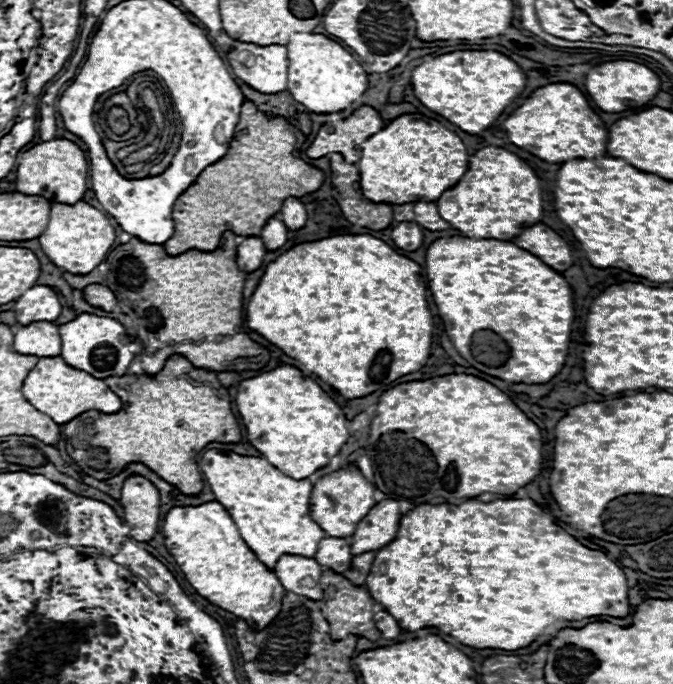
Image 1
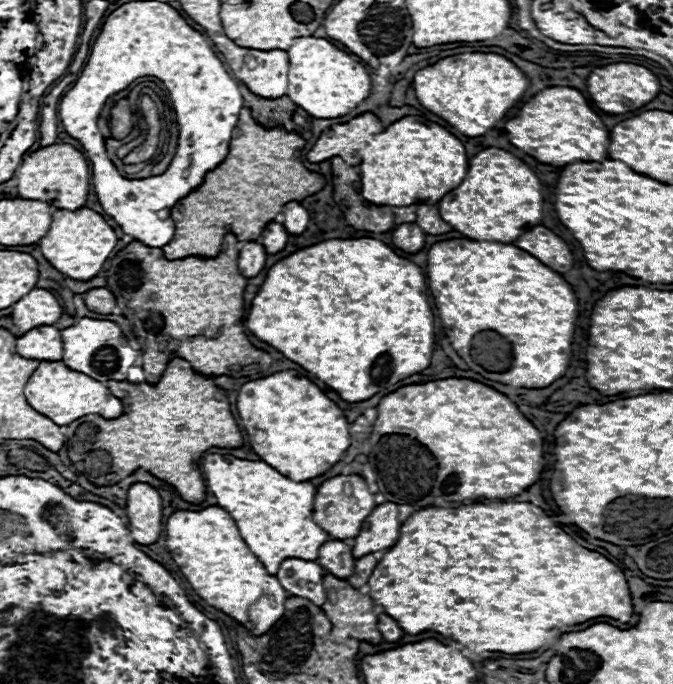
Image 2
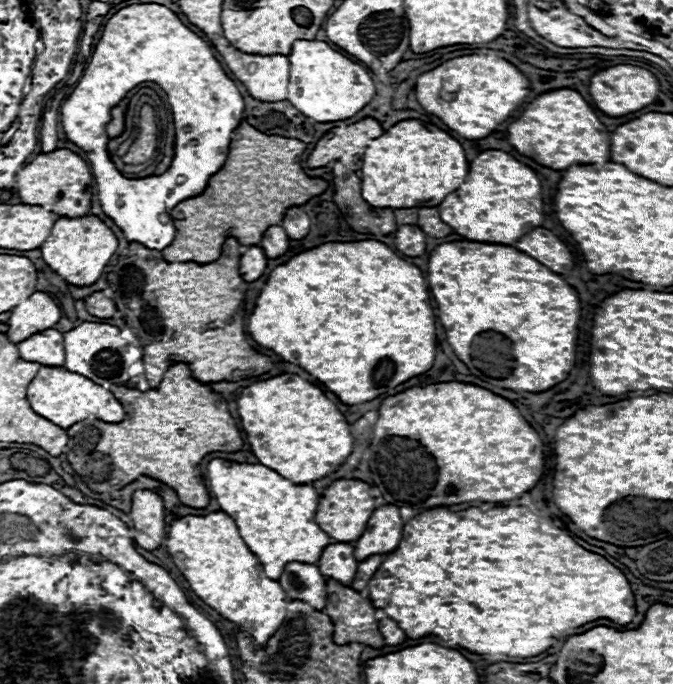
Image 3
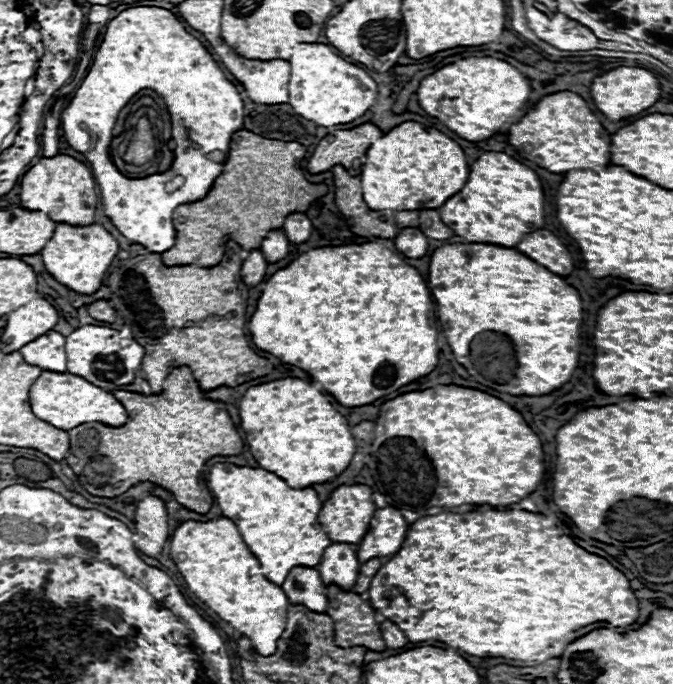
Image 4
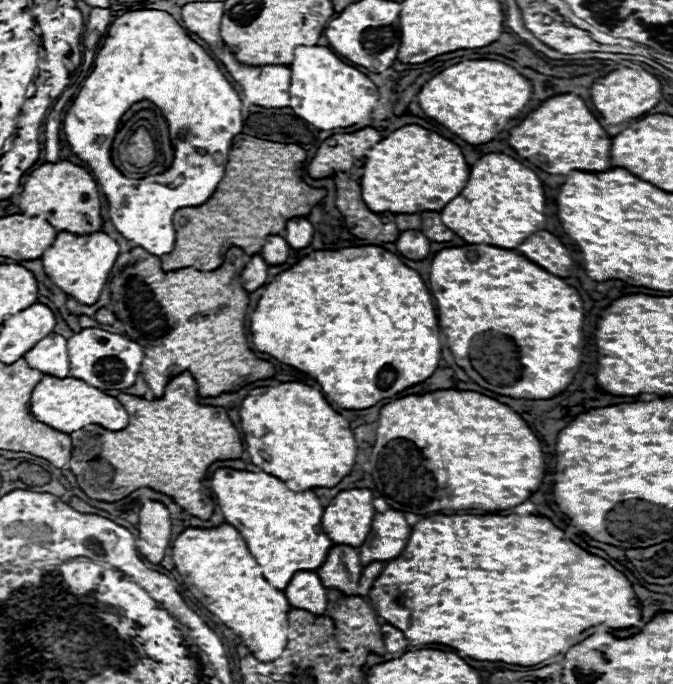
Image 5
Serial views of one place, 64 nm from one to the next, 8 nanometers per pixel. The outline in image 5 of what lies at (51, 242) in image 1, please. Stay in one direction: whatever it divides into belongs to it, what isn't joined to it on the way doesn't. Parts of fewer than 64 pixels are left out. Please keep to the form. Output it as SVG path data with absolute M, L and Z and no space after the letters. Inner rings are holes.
M58 232L52 248L44 252L42 264L52 284L56 284L64 294L74 298L78 304L92 306L98 302L100 292L108 282L112 266L118 256L120 256L120 248L116 240L112 240L104 232L92 234L92 236L72 236L68 232Z

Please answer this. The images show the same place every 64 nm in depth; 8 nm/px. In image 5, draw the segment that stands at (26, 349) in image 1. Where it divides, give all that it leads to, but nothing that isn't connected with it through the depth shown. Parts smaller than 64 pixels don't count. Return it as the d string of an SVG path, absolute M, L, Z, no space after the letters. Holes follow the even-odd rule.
M60 334L46 336L24 356L30 368L40 370L42 374L56 376L56 378L68 378L70 376L70 360L68 360L68 340Z

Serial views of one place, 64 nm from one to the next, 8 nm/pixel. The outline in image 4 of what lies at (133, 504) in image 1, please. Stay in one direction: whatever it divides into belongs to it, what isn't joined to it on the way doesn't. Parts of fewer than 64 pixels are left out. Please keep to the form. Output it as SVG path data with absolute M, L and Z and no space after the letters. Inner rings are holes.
M142 496L136 506L134 526L138 532L136 548L144 552L146 556L156 558L164 550L170 538L168 512L166 512L164 502L156 496Z

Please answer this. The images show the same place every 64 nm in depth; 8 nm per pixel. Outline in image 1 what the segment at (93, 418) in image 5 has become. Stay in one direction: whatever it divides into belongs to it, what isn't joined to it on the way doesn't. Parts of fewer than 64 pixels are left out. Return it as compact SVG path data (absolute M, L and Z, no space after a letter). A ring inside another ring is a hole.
M60 356L40 358L36 368L32 368L32 372L26 376L22 394L38 412L44 412L46 416L56 420L56 424L66 424L88 410L116 414L122 408L120 398L104 384L104 380L96 380L88 376L88 372L80 372L68 366Z

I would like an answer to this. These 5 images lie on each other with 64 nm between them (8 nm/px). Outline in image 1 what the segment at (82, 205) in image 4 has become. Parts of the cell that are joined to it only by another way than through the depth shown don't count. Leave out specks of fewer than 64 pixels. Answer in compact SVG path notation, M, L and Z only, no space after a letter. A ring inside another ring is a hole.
M58 138L48 144L36 144L30 150L20 152L16 160L16 190L28 196L42 196L50 202L60 204L76 204L86 194L86 178L88 178L88 162L84 152L70 140Z

